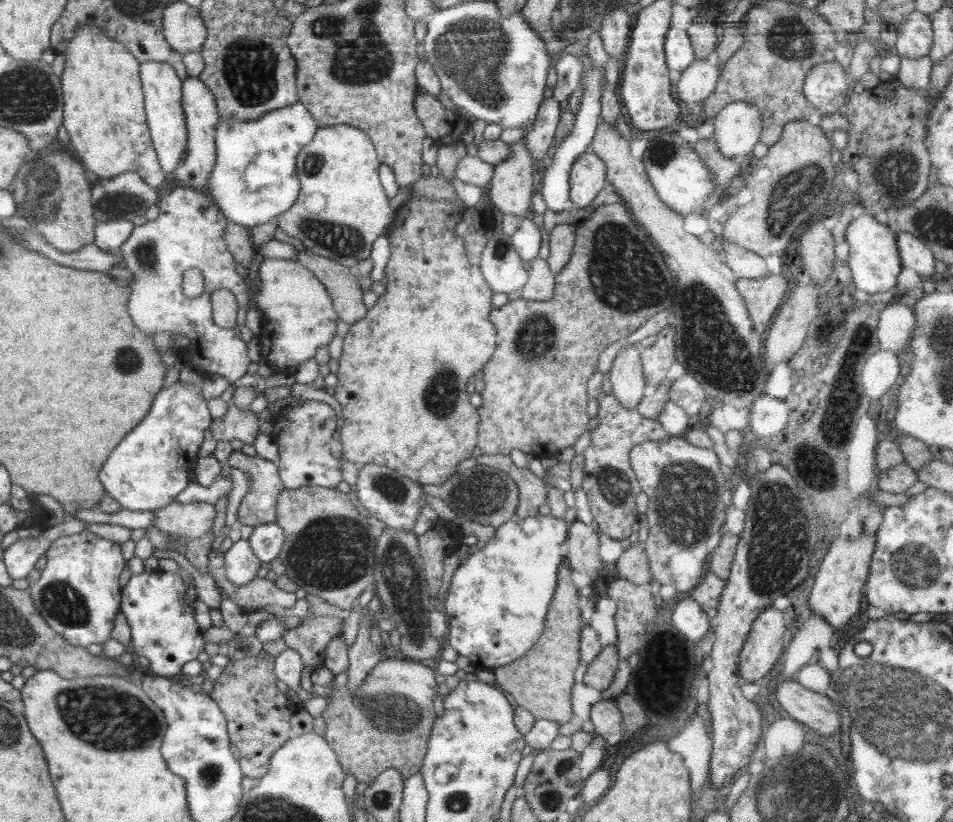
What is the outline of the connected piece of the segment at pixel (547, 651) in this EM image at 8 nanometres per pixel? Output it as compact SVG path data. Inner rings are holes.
M560 566L555 593L549 604L545 627L536 644L526 654L504 666L493 669L496 686L512 695L518 706L529 710L535 719L545 718L565 723L573 716L572 689L575 671L581 668L579 640L584 623L581 617L583 599L572 583L568 566Z

